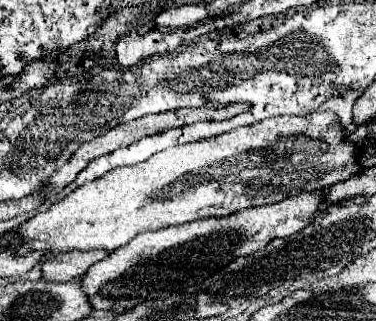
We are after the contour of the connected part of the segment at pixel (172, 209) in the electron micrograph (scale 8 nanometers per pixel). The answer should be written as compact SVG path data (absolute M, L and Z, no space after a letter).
M316 112L310 116L266 118L260 124L236 128L216 138L164 150L148 158L148 162L116 168L102 178L76 188L66 198L54 202L50 210L34 214L28 222L16 228L16 236L20 238L16 254L30 254L36 250L60 254L68 250L94 248L112 252L128 244L140 232L180 226L202 218L220 218L226 214L234 214L236 210L246 210L250 206L276 204L302 192L324 190L358 172L360 168L354 158L354 144L344 138L344 128L336 114Z

